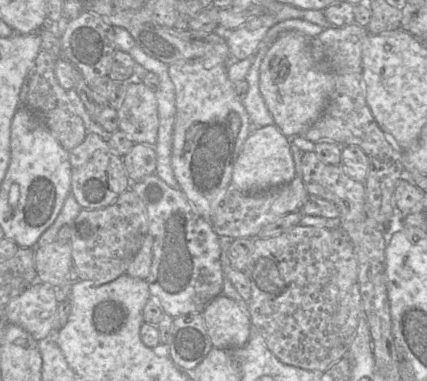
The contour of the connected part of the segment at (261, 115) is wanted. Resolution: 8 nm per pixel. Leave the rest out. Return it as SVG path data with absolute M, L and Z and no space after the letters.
M262 40L246 76L249 87L243 105L249 115L250 121L256 126L268 126L275 123L259 89L260 66L273 42L263 43Z

